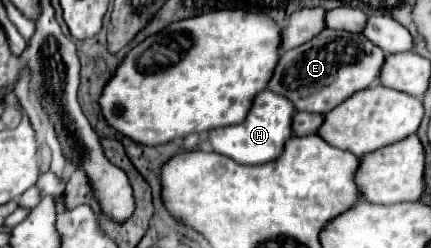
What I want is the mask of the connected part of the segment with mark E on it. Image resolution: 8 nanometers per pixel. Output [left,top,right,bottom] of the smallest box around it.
[267,30,385,114]

